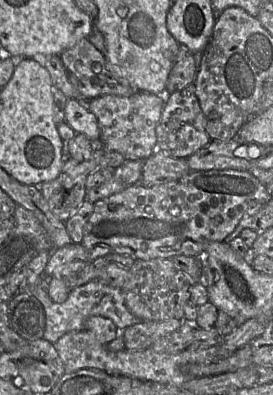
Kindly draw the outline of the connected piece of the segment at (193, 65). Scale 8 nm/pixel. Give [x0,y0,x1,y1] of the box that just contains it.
[166,45,200,93]

